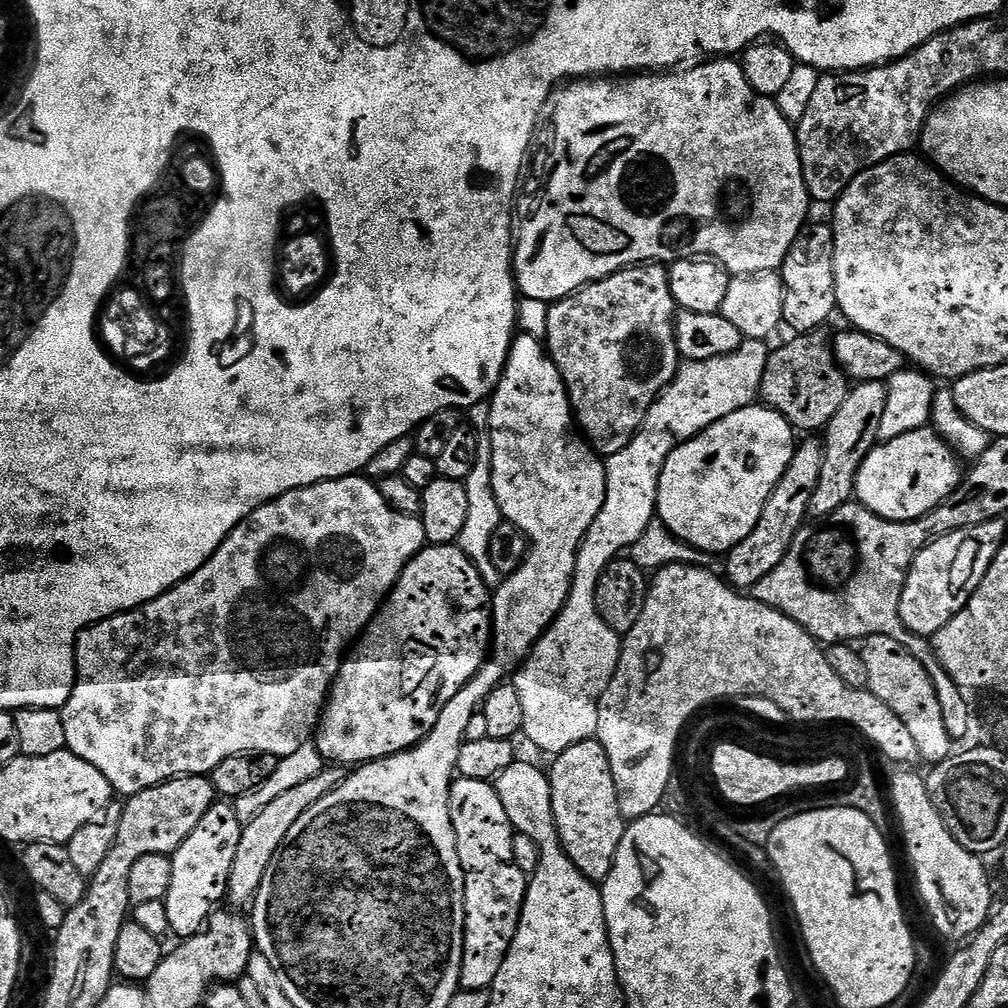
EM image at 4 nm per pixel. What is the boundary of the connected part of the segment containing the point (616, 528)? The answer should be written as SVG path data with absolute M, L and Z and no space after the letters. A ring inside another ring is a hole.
M745 340L738 350L725 356L715 356L709 360L690 360L681 363L676 370L676 377L652 402L652 409L644 419L639 432L632 437L626 447L605 461L607 470L607 494L603 508L596 515L590 530L580 543L576 555L576 565L572 574L572 585L556 620L540 636L526 659L519 665L514 683L518 698L522 698L522 718L524 719L523 739L528 739L540 752L559 754L570 750L578 742L593 739L598 730L598 702L614 678L618 666L621 633L610 630L596 609L596 590L598 578L610 561L619 557L636 543L656 516L657 488L660 485L661 470L666 458L679 444L692 440L698 433L704 432L714 422L726 418L743 408L751 408L757 403L762 384L762 374L770 355L769 345L762 340Z

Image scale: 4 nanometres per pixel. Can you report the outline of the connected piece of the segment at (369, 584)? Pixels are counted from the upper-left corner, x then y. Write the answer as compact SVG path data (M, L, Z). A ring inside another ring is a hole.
M364 474L323 480L290 490L269 504L263 504L228 535L220 549L194 575L140 608L99 620L76 637L76 685L64 707L59 709L62 726L66 729L67 751L102 770L113 793L120 795L121 792L124 798L137 796L142 790L180 776L208 776L218 762L234 754L265 752L281 758L294 754L298 746L313 739L336 675L340 673L344 647L348 643L351 645L371 624L402 570L424 547L424 524L419 516L398 514L386 506L379 487Z

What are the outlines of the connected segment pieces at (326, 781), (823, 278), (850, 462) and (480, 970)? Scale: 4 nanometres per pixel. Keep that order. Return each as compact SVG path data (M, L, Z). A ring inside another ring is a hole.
M325 766L321 772L314 774L314 778L306 782L293 786L291 790L286 790L286 794L274 798L270 806L266 806L262 811L246 825L243 825L238 838L238 850L234 853L234 866L230 866L230 882L228 883L227 899L233 900L236 904L251 905L256 898L256 892L262 886L262 878L266 878L266 870L286 834L290 834L290 826L306 814L314 802L326 798L326 794L333 792L342 779L341 769L336 766Z
M805 223L778 271L784 283L784 319L796 334L815 332L837 311L834 290L834 234L831 223Z
M862 380L853 383L846 394L846 402L842 402L838 414L834 414L827 428L823 429L824 457L821 460L818 486L808 507L813 517L823 518L834 514L834 510L853 499L860 464L878 443L877 436L886 407L887 390L888 385L882 380Z
M464 780L453 783L448 803L451 804L450 818L456 835L456 849L464 871L464 953L460 971L460 988L463 990L491 989L498 970L514 942L518 930L520 911L528 889L529 877L514 862L512 837L514 829L510 818L506 818L506 806L498 798L495 787L487 780Z

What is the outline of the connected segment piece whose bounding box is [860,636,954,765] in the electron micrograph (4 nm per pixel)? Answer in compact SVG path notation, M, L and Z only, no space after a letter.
M870 636L863 641L860 658L866 666L866 678L868 679L867 691L873 692L882 702L886 702L890 706L890 710L894 710L894 714L898 714L898 718L902 718L902 722L906 722L906 730L910 730L910 734L914 737L914 742L918 742L920 747L920 760L929 765L941 764L946 757L953 755L954 742L950 738L950 734L946 734L946 722L942 719L942 706L938 702L938 694L936 693L936 681L931 671L920 665L920 660L915 656L909 645L894 642L894 638L886 638L885 636Z

